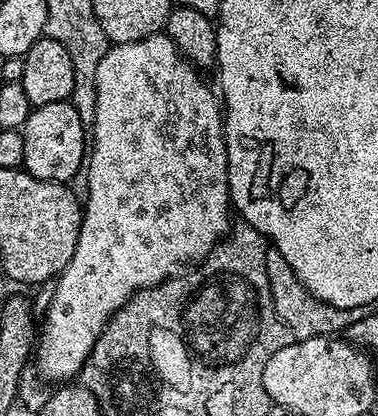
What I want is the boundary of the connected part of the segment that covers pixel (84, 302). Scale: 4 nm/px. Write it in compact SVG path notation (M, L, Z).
M158 34L158 35L156 35L156 36L148 36L148 37L147 37L147 38L143 38L143 39L142 39L142 40L140 40L140 41L139 41L139 42L127 42L127 43L126 43L126 44L115 44L115 45L112 45L112 46L110 46L110 48L108 48L108 49L107 49L107 51L105 51L105 53L104 53L104 54L103 54L103 58L102 58L102 59L101 59L101 61L100 61L100 62L99 62L99 70L98 70L98 71L97 71L97 101L96 101L96 102L95 102L95 110L94 110L94 111L93 111L93 123L92 123L92 125L91 125L91 151L90 151L90 152L89 152L89 153L88 153L88 156L87 156L87 172L88 172L88 168L89 168L89 193L87 193L87 194L86 194L86 196L83 196L83 215L82 215L82 218L81 218L81 229L80 229L80 230L79 230L79 242L75 242L75 254L71 254L71 262L67 262L67 266L66 266L66 267L65 267L65 268L64 268L64 270L62 270L62 272L61 272L61 275L60 275L60 276L58 276L58 277L56 277L56 280L55 280L55 283L54 283L54 284L53 284L53 285L52 285L52 288L53 288L53 287L54 287L54 288L53 288L53 297L51 297L51 298L50 298L50 300L49 300L49 309L47 309L47 310L46 310L46 312L45 312L45 324L44 324L44 320L43 320L43 327L42 327L42 328L41 328L41 329L40 329L40 332L39 332L39 343L38 343L38 344L37 344L37 345L36 345L36 348L35 348L35 364L36 364L36 360L37 360L37 368L38 368L38 370L39 370L39 371L41 371L41 372L42 372L42 374L43 374L43 375L45 375L45 376L46 376L46 378L47 378L47 379L49 379L49 380L61 380L61 381L57 381L57 382L65 382L65 381L68 381L68 380L65 380L65 379L67 379L67 378L68 378L68 376L73 376L73 377L76 377L76 376L77 376L77 375L78 375L78 373L80 373L80 371L81 371L81 369L82 369L82 368L84 368L84 367L85 367L85 365L86 365L86 364L88 364L88 363L89 363L89 356L90 356L90 355L91 355L91 354L92 354L92 353L93 353L93 347L94 347L94 346L95 346L95 342L96 342L96 341L97 341L97 339L98 339L98 338L99 338L99 337L101 337L101 335L102 335L102 334L103 334L103 330L104 330L104 329L105 329L105 328L106 328L106 326L107 326L107 325L108 325L108 324L109 324L109 319L111 319L111 317L113 317L113 316L114 316L114 314L116 314L116 313L117 313L117 312L118 312L118 311L119 311L119 309L120 309L120 308L121 308L121 307L122 307L122 306L124 306L124 304L128 304L128 302L129 302L129 299L130 299L130 298L132 298L132 296L133 296L133 295L135 295L135 294L136 294L136 293L137 293L137 292L142 292L142 290L144 290L144 288L153 288L153 287L154 287L154 286L155 286L155 285L157 285L157 284L161 284L161 283L162 283L162 282L164 282L164 281L165 281L165 280L167 280L167 279L169 279L169 277L170 277L170 276L172 276L172 275L174 275L174 273L176 273L176 272L177 272L177 271L178 271L178 270L181 270L181 269L184 269L184 268L185 268L185 267L186 267L186 266L193 266L193 265L196 265L196 264L197 264L197 263L198 263L198 262L201 262L201 261L204 261L204 259L205 259L205 257L206 257L206 256L208 256L208 255L209 255L209 253L210 253L210 252L212 252L212 250L213 250L213 248L214 248L214 247L215 247L215 246L216 246L216 245L217 245L217 244L220 244L220 243L221 243L221 241L222 241L222 240L224 240L224 239L225 239L225 237L226 237L226 235L227 235L227 233L228 233L228 232L229 232L229 231L230 231L230 228L231 228L231 219L230 219L230 220L229 220L229 212L230 212L230 216L231 216L231 201L230 201L230 199L229 199L229 167L228 167L228 166L227 166L227 154L226 154L226 153L225 153L225 126L224 126L224 123L223 123L223 104L222 104L222 101L221 101L221 100L220 100L220 99L219 99L219 96L218 96L218 93L217 93L217 92L216 92L216 91L214 91L214 89L213 89L213 92L214 92L214 93L213 93L213 92L212 92L212 90L211 90L211 89L209 89L209 84L208 84L208 82L207 82L207 81L205 81L205 80L204 80L204 78L203 78L203 77L201 77L201 76L200 76L200 75L201 75L201 76L204 76L204 75L202 75L202 73L201 73L201 72L200 72L200 71L199 71L199 69L198 69L198 67L197 67L197 65L195 65L195 64L193 64L193 63L191 63L191 61L189 61L189 59L188 59L188 58L186 58L186 56L184 56L184 54L182 54L182 52L181 52L181 51L179 51L179 49L177 49L177 47L176 47L176 46L175 46L175 42L174 42L174 41L173 41L173 40L172 40L172 38L171 38L171 37L169 37L169 36L166 36L166 35L164 35L164 34Z

